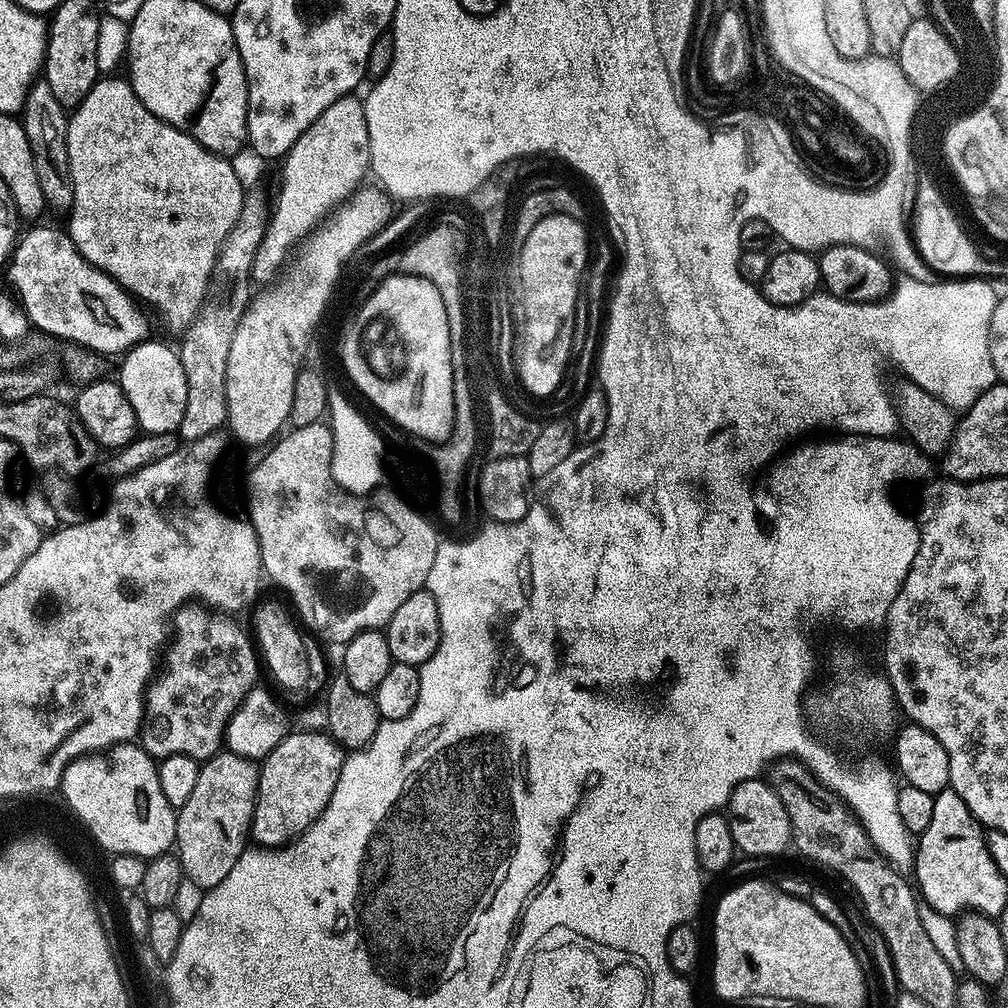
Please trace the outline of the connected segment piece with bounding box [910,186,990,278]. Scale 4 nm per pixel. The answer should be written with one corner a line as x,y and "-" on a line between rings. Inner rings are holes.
919,187
910,210
910,234
917,252
935,273
942,276
964,278
964,270
990,270
990,266
980,262
984,254
977,249
965,230
956,220
945,198
936,188

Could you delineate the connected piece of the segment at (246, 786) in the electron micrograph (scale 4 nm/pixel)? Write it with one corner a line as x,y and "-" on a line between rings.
227,750
201,763
198,782
176,814
174,855
180,862
183,879
207,890
230,874
234,862
246,851
244,843
250,840
259,781
260,769
253,761

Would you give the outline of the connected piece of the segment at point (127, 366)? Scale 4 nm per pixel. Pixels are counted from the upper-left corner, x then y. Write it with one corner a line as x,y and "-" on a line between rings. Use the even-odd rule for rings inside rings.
149,338
123,353
120,362
118,383
134,408
139,431
154,435
175,433
182,422
182,414
186,414
186,370
182,370
179,351

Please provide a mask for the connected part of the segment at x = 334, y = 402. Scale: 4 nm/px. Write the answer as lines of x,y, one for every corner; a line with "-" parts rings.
335,386
328,389
326,416
332,430
332,477
345,492
351,492
357,498
367,497
367,492
380,480
380,451
384,444
379,434
360,417
359,410

